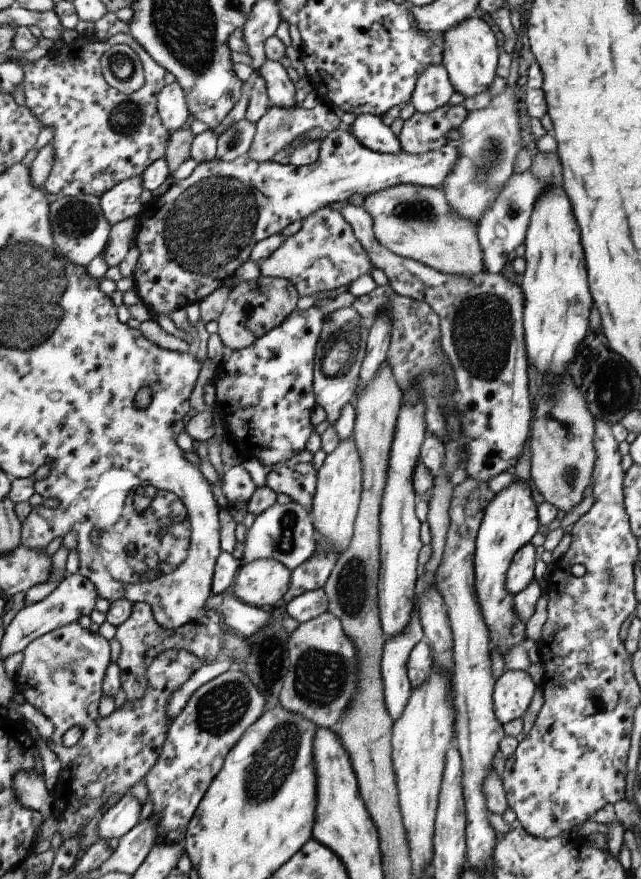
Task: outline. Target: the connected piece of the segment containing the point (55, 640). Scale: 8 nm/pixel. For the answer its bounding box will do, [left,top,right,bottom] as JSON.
[12,622,203,850]

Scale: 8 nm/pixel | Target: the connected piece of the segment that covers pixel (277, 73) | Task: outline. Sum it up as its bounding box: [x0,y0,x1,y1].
[257,58,297,107]

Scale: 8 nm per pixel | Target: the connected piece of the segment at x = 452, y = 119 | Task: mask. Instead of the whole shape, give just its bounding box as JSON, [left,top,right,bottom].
[396,102,467,154]

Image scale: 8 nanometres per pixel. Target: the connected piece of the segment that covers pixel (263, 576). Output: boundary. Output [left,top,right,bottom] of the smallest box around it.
[233,559,290,609]

